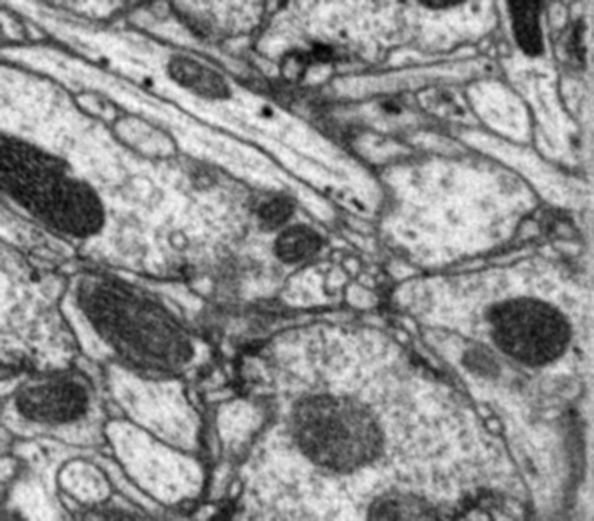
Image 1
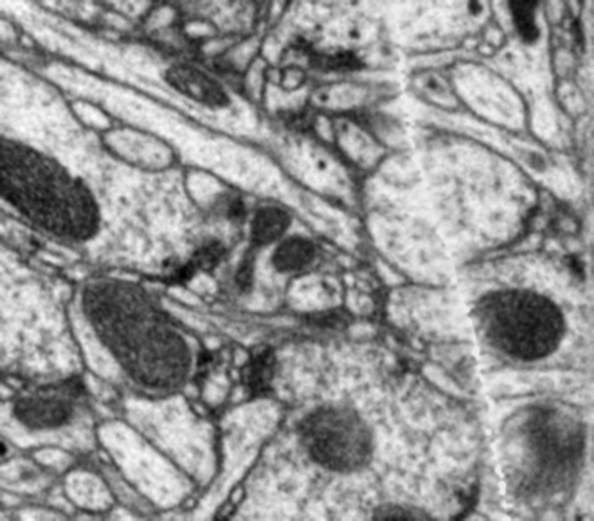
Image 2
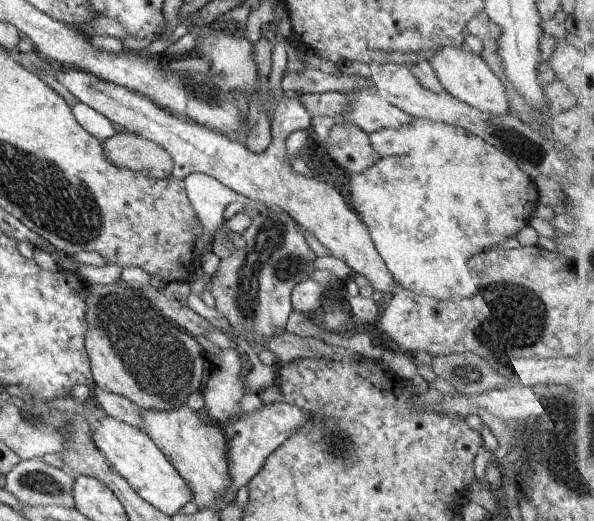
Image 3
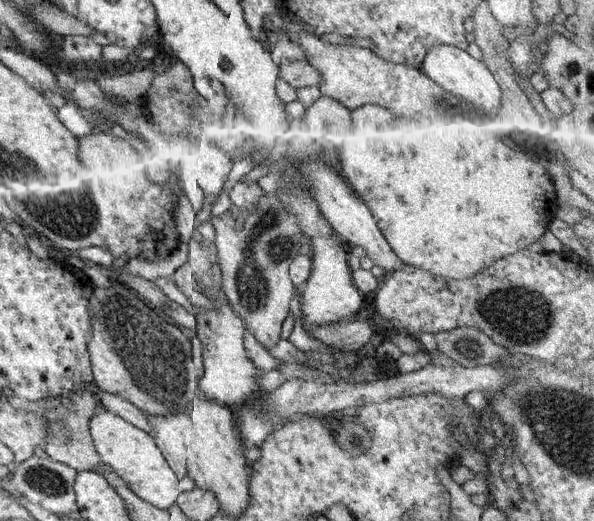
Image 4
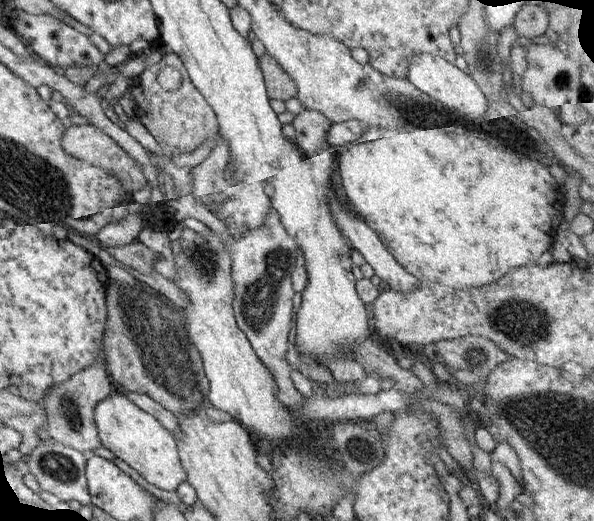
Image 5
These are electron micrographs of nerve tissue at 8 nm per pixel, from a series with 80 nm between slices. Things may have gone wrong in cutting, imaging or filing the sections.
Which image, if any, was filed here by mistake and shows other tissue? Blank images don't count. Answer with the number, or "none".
none

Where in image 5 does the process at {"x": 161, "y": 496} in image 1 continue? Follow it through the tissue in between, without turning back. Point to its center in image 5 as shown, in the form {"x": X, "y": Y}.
{"x": 130, "y": 433}

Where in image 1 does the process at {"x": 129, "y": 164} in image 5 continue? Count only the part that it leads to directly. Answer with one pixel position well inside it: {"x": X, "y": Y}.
{"x": 148, "y": 141}

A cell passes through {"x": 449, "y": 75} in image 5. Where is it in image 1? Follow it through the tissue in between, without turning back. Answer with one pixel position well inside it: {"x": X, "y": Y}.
{"x": 502, "y": 110}

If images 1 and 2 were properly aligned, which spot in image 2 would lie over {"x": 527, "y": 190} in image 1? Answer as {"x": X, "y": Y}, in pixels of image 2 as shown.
{"x": 526, "y": 183}

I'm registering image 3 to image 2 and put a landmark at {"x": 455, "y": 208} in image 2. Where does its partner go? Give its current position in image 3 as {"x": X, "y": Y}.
{"x": 451, "y": 200}

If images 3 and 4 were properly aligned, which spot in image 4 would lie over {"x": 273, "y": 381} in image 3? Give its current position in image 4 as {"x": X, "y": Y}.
{"x": 276, "y": 355}

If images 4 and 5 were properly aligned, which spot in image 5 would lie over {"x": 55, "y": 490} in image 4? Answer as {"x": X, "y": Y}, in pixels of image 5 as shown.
{"x": 64, "y": 476}

